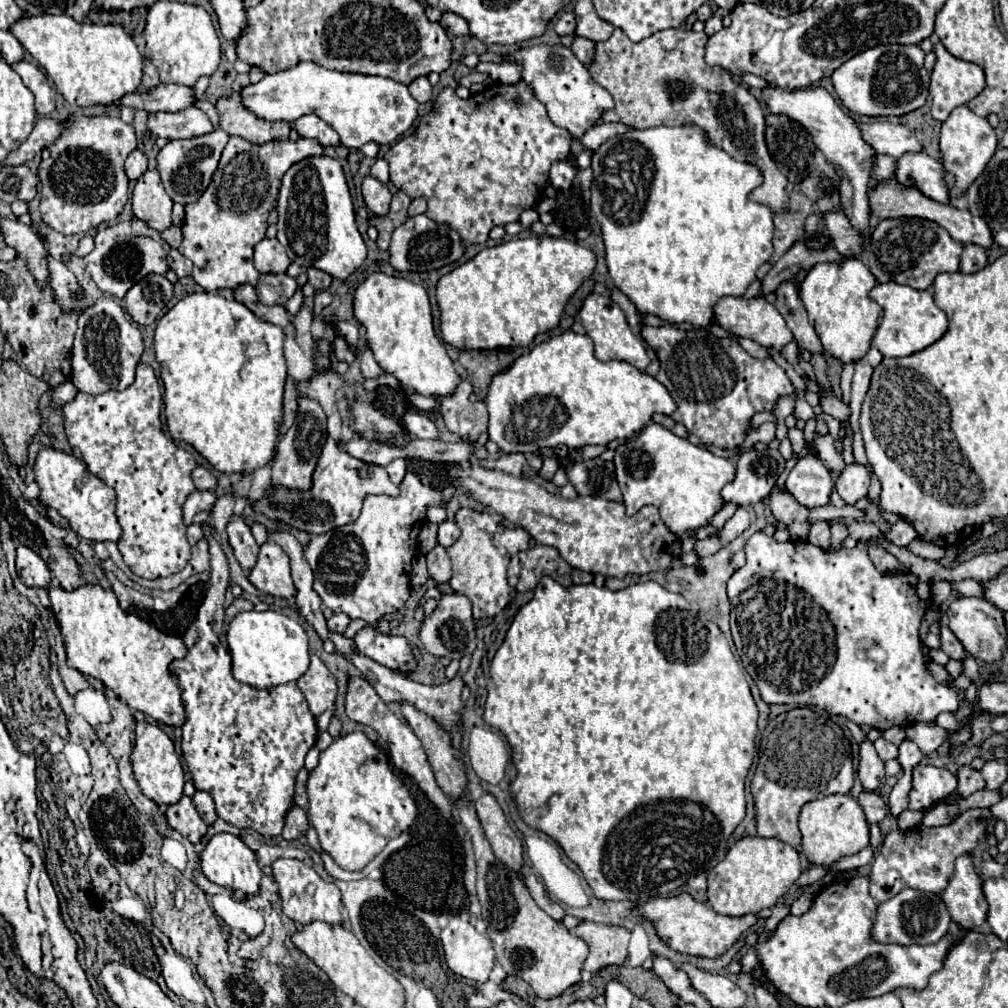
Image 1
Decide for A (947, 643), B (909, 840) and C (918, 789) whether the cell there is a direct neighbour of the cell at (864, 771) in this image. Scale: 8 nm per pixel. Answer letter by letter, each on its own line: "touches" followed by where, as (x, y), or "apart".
A: apart
B: apart
C: apart

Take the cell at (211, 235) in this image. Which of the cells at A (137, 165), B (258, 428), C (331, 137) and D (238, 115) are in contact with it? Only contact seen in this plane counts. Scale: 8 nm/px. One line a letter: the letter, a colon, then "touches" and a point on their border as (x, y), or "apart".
A: apart
B: touches (207, 291)
C: touches (312, 139)
D: touches (255, 143)

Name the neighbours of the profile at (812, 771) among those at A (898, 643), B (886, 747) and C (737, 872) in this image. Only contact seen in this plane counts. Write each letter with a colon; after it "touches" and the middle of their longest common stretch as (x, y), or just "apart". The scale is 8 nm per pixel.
A: touches (815, 708)
B: apart
C: touches (777, 838)

